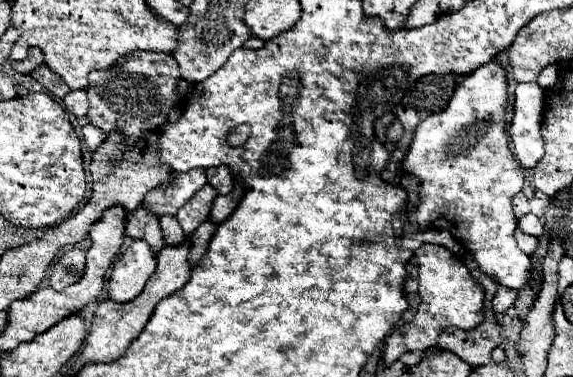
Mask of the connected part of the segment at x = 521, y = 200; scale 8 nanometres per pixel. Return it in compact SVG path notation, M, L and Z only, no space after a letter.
M522 192L518 193L513 198L512 205L513 205L513 212L515 214L515 217L517 217L517 219L521 219L523 215L527 215L527 213L530 212L529 201Z

